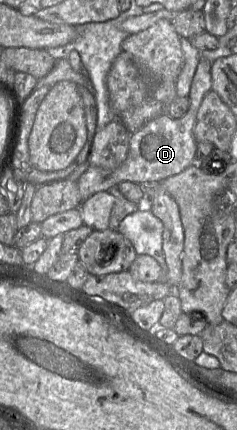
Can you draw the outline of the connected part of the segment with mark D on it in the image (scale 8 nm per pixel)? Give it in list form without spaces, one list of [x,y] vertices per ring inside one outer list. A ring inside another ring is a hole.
[[[201,58],[189,92],[189,108],[184,116],[173,119],[162,114],[131,134],[126,160],[116,169],[107,170],[90,166],[77,181],[81,203],[95,193],[108,191],[123,181],[138,184],[160,183],[196,163],[197,141],[193,135],[196,117],[205,95],[212,90],[211,64]]]

